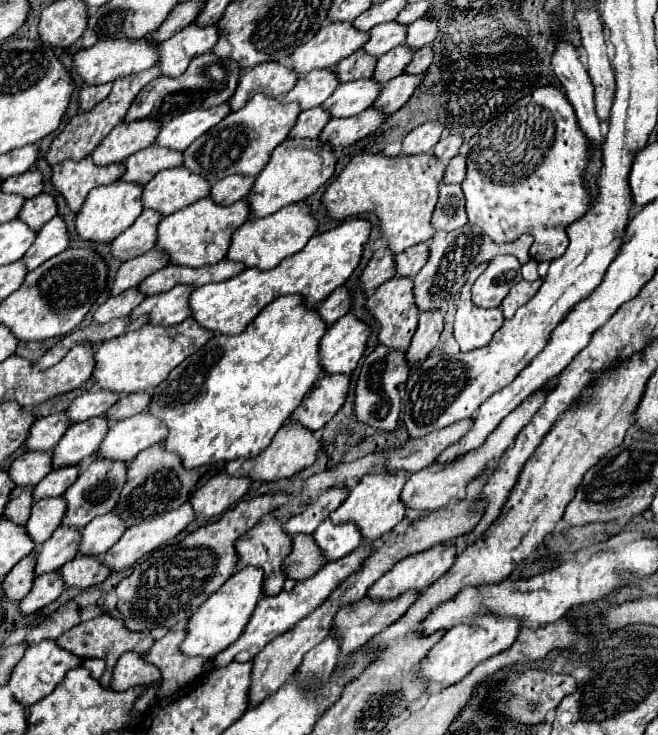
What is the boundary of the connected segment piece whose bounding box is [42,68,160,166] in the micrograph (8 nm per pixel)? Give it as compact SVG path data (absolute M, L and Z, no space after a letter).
M148 68L144 72L138 72L138 74L130 74L130 76L122 76L116 80L116 84L112 86L112 92L106 100L102 100L100 104L96 104L90 112L78 112L76 116L72 116L66 126L62 128L62 132L52 140L48 152L42 156L50 166L62 162L62 160L82 160L86 158L96 146L98 142L114 128L122 122L122 116L126 114L126 110L130 108L132 100L136 98L136 94L154 78L160 76L160 70L158 68Z

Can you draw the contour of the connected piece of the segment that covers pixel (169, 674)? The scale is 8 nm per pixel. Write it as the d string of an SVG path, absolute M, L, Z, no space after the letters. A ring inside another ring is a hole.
M174 630L168 632L164 638L156 640L150 652L144 654L144 658L158 666L162 672L162 684L158 688L158 698L170 696L174 690L182 688L190 680L194 680L198 674L204 672L206 660L202 658L188 658L182 656L180 642L186 638L186 630ZM176 682L176 684L166 684Z

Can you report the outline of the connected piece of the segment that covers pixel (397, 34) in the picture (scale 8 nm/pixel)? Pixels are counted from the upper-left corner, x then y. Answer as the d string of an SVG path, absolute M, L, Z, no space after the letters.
M386 22L386 24L374 26L366 34L370 34L370 40L362 46L362 50L370 52L370 56L378 58L404 42L406 26L400 26L396 22Z

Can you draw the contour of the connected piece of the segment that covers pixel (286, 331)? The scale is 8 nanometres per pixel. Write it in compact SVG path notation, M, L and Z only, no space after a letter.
M290 294L280 296L270 306L262 308L262 312L248 324L242 334L216 334L210 338L206 346L188 356L170 372L162 384L152 390L148 414L156 416L168 426L168 436L164 440L166 450L178 454L186 470L258 456L258 452L270 444L274 432L278 432L284 420L294 412L306 392L310 392L322 376L318 342L324 332L326 324L318 320L314 308L308 308L302 302L302 296Z

